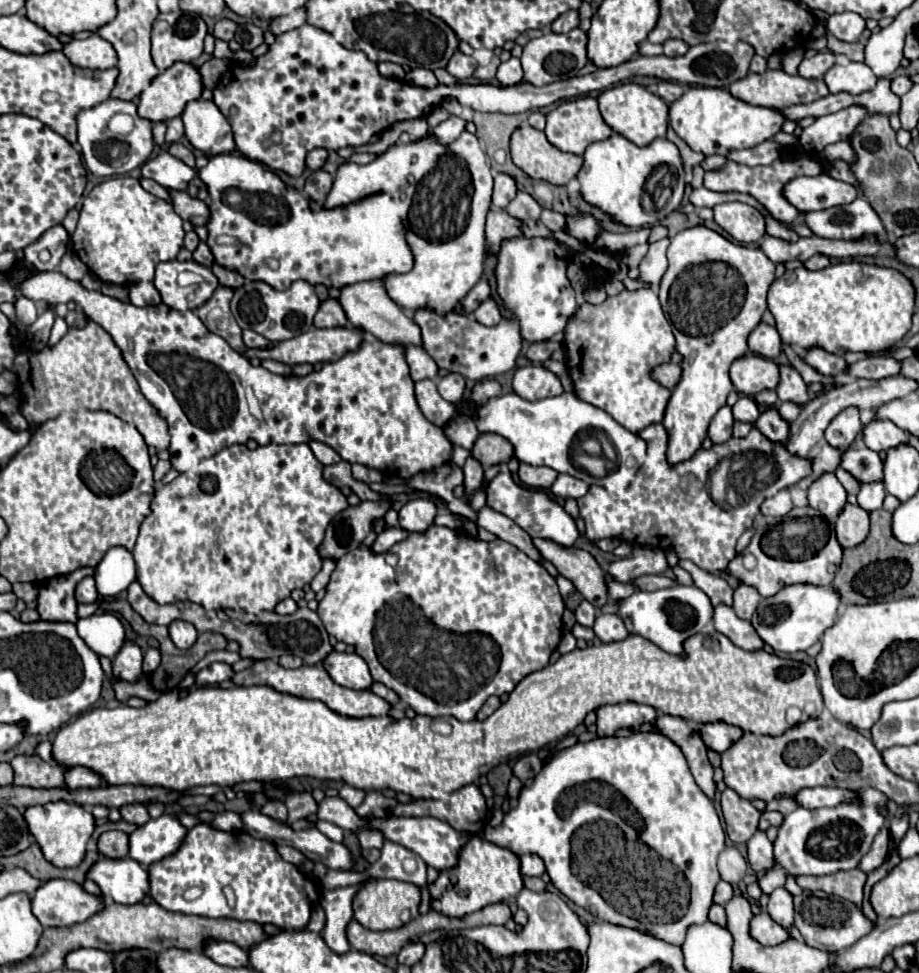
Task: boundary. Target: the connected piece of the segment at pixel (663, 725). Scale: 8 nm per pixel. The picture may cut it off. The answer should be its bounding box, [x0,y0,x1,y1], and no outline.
[654,714,716,798]

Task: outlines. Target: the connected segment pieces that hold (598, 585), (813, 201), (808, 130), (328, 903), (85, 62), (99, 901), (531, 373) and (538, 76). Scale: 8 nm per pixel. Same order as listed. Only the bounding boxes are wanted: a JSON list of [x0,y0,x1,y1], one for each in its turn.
[[532,538,608,608],[784,174,858,212],[800,104,868,154],[320,882,364,954],[62,36,116,70],[32,880,104,926],[512,364,564,402],[522,28,590,86]]

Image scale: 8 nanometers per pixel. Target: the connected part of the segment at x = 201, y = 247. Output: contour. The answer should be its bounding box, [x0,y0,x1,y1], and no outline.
[194,242,214,266]

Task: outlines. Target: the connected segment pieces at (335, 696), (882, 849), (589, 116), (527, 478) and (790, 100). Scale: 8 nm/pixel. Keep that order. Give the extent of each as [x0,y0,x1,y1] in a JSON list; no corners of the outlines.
[[232,658,390,718],[860,830,890,872],[544,96,612,154],[518,464,556,490],[730,70,828,108]]

